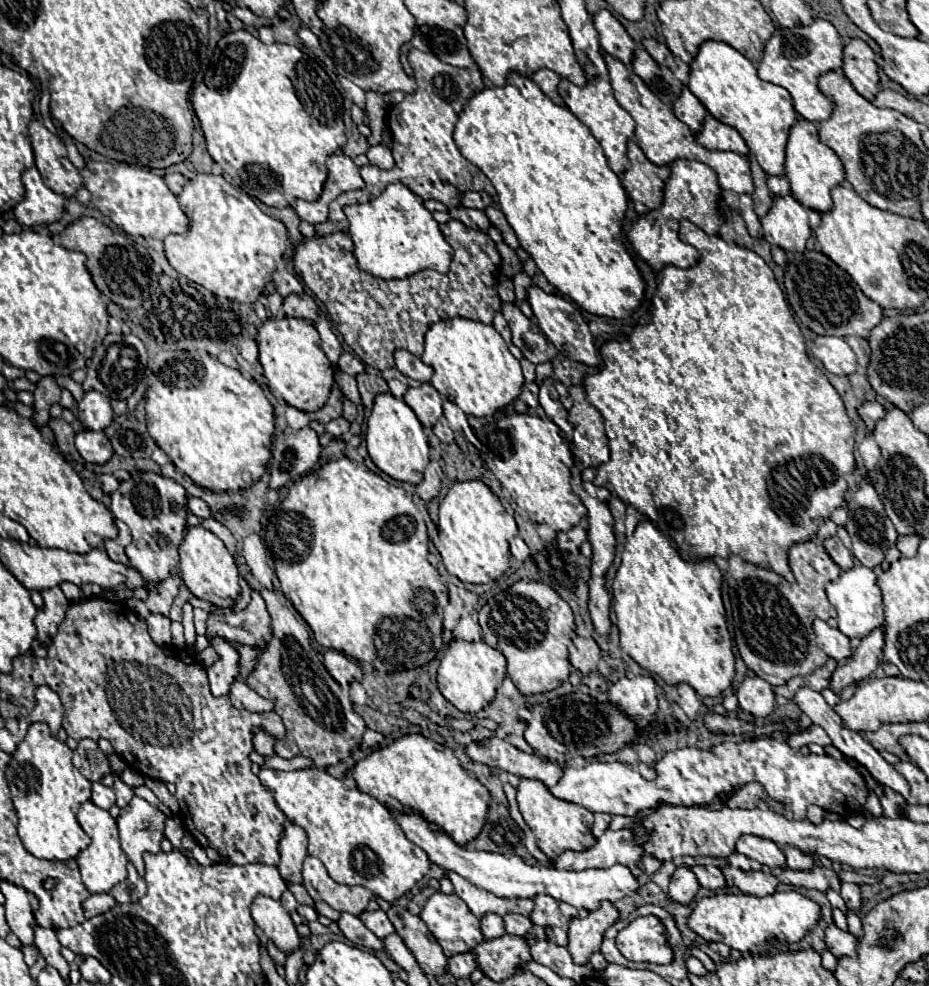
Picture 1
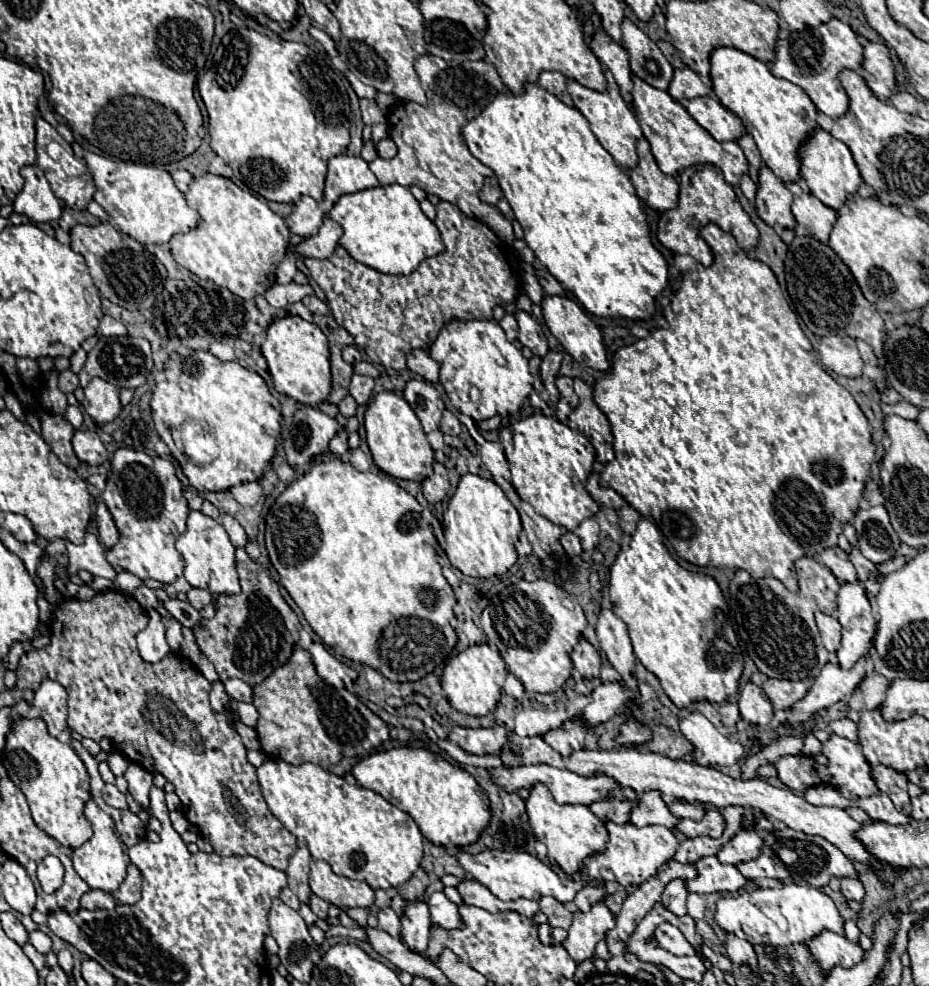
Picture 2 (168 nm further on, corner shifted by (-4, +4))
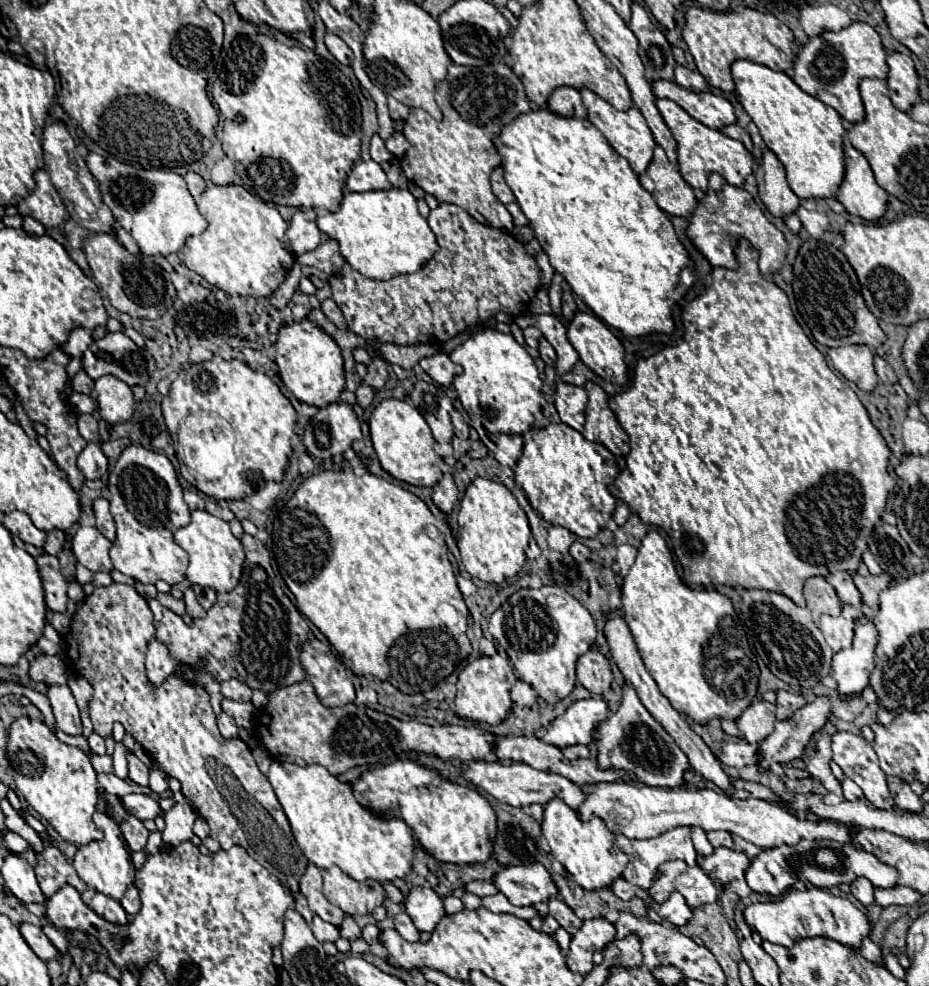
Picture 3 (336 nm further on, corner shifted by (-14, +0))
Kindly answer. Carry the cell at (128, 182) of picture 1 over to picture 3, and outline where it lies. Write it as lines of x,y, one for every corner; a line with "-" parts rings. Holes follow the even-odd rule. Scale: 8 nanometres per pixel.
93,152
88,153
86,165
90,173
96,177
96,181
100,183
102,199
110,207
114,219
134,237
134,241
138,243
144,255
164,255
166,257
170,253
178,253
184,247
188,237
200,235
208,227
208,221
196,209
196,203
186,187
186,181
173,170
135,168
130,164
120,162
114,156
104,157

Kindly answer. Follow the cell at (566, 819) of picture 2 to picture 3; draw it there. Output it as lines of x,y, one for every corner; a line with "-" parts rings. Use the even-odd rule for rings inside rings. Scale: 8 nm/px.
554,797
544,805
542,835
546,837
554,859
560,861
564,869
572,875
572,879
584,889
610,887
612,881
622,875
628,863
628,857
614,849
614,833
606,827
602,819
592,817
590,821
582,821
578,811
570,809
558,797

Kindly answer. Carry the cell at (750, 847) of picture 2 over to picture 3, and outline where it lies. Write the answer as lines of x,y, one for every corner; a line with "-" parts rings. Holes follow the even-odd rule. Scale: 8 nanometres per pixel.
718,847
718,849
714,849
712,855
700,859
700,867
708,875
718,875
718,879
722,879
722,883
728,885
734,879
742,881
744,871
750,867
750,859
744,851

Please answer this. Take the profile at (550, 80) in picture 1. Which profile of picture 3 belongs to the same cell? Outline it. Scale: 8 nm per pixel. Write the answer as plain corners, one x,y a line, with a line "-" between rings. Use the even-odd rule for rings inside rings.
556,87
548,99
548,107
552,111
558,111
560,115
586,117
586,107
582,103
578,89
574,87

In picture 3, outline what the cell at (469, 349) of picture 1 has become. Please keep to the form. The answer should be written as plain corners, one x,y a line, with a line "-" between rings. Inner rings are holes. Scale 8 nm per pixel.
484,329
458,345
450,359
462,365
462,373
454,377
454,389
464,411
478,417
488,433
522,435
532,427
534,415
544,405
542,379
534,359
510,333

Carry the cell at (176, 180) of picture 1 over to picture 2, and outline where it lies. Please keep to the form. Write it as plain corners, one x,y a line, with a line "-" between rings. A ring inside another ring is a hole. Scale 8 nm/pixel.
178,169
178,171
172,173
172,177
174,177
176,187
178,187
182,193
186,193
186,189
188,189
188,185
190,185
190,181
192,181
192,175
190,175
186,169

